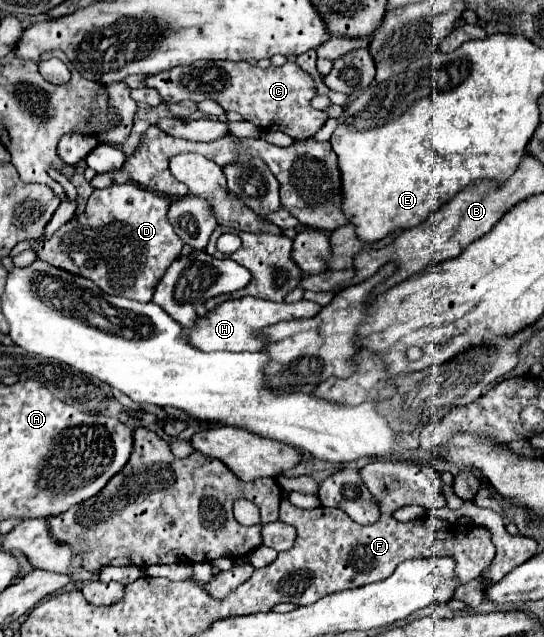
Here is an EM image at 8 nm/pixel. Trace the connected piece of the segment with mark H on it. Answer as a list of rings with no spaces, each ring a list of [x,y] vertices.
[[[246,296],[240,300],[228,300],[210,310],[206,318],[198,318],[196,328],[188,328],[186,334],[190,338],[190,344],[204,350],[230,350],[230,352],[260,352],[266,348],[268,338],[262,334],[264,328],[278,324],[282,320],[298,320],[298,318],[314,318],[322,310],[320,304],[310,302],[310,300],[300,300],[294,304],[288,302],[270,302],[254,296]]]

